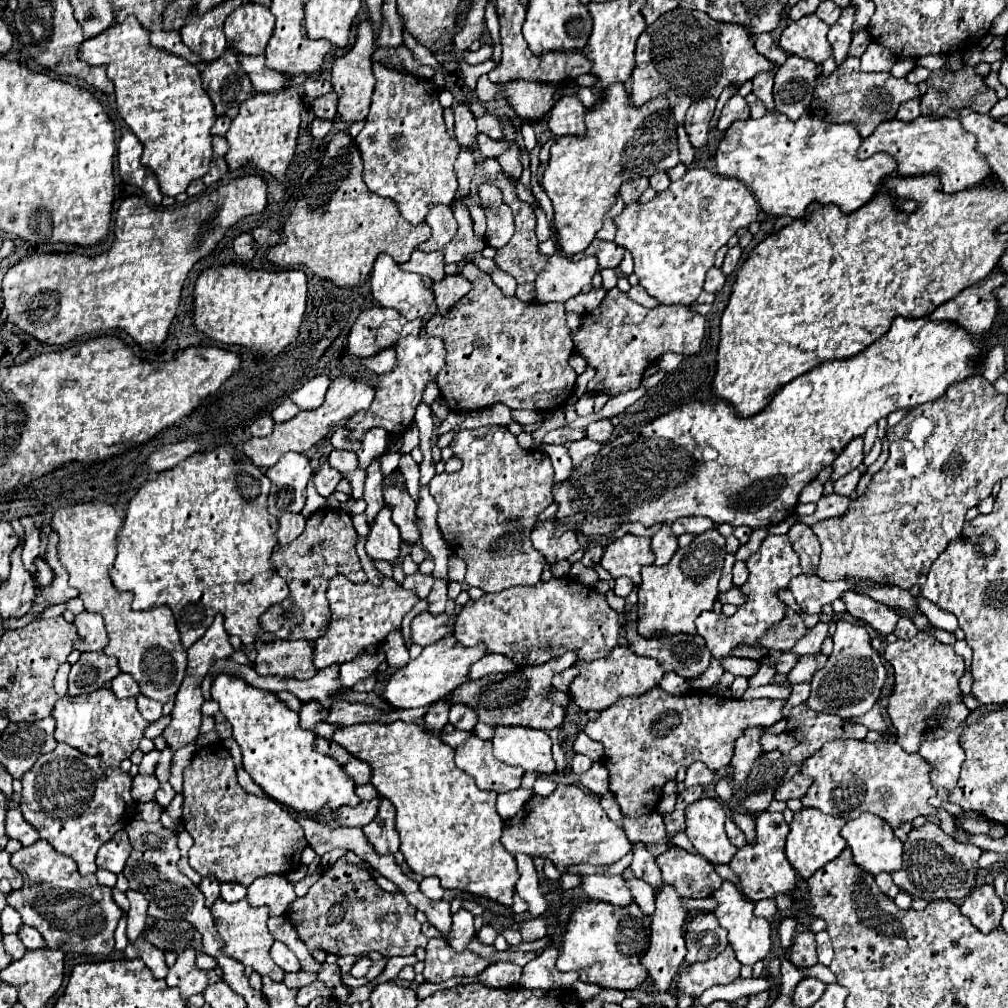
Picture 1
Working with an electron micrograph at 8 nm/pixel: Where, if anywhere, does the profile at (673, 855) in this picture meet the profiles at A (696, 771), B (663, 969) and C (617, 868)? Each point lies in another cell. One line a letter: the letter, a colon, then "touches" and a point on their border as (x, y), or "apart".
A: apart
B: touches (674, 889)
C: apart

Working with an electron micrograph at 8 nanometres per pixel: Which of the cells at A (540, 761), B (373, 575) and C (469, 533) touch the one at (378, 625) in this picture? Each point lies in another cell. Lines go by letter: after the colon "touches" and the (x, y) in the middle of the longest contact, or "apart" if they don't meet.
A: apart
B: touches (375, 583)
C: apart

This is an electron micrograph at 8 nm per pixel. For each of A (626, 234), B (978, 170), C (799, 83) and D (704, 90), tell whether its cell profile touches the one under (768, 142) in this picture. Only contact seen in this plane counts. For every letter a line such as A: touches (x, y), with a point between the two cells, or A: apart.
A: touches (742, 182)
B: touches (874, 153)
C: touches (790, 118)
D: apart

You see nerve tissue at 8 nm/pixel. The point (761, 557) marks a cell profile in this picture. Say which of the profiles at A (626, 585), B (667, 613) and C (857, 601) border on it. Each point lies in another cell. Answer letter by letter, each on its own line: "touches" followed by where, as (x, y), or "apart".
A: apart
B: touches (699, 616)
C: apart

